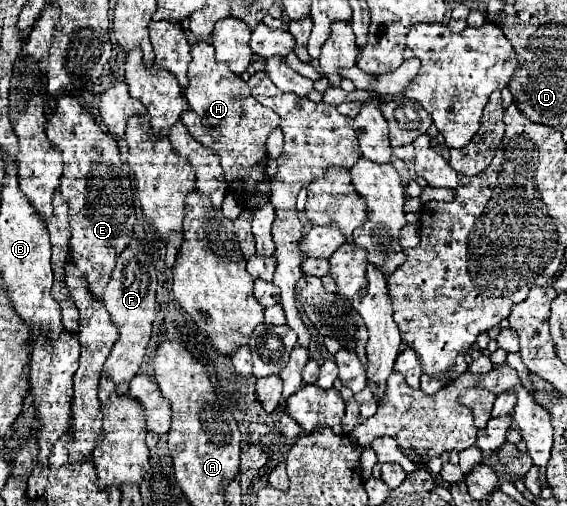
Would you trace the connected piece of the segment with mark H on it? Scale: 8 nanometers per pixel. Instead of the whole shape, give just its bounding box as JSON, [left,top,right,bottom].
[181,42,279,214]

